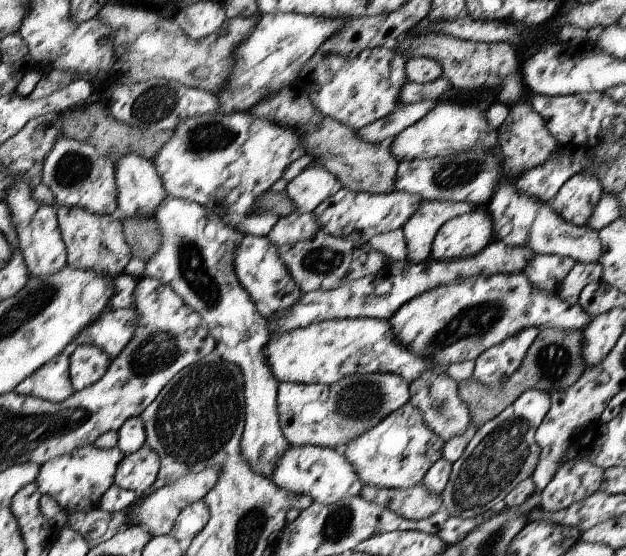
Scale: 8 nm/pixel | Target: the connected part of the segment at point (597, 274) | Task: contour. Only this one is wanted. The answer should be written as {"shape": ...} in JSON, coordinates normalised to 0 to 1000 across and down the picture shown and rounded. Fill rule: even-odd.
{"shape":[[[922,471],[907,489],[907,496],[898,504],[891,523],[895,538],[914,550],[925,547],[925,529],[930,520],[944,507],[958,505],[962,493],[960,471],[954,471],[949,480],[933,471]]]}

